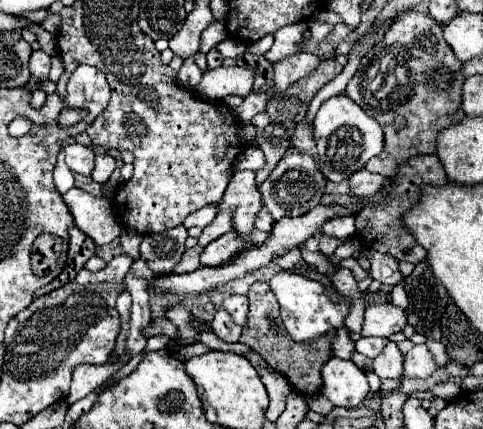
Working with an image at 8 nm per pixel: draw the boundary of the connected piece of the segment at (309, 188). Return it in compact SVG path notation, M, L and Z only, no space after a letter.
M291 149L289 153L283 155L283 159L277 163L277 167L269 173L269 177L261 185L261 195L263 195L263 205L269 209L275 221L281 217L299 217L307 211L311 211L315 205L319 205L321 195L325 191L325 177L317 169L315 161L311 155L301 153L297 149Z

